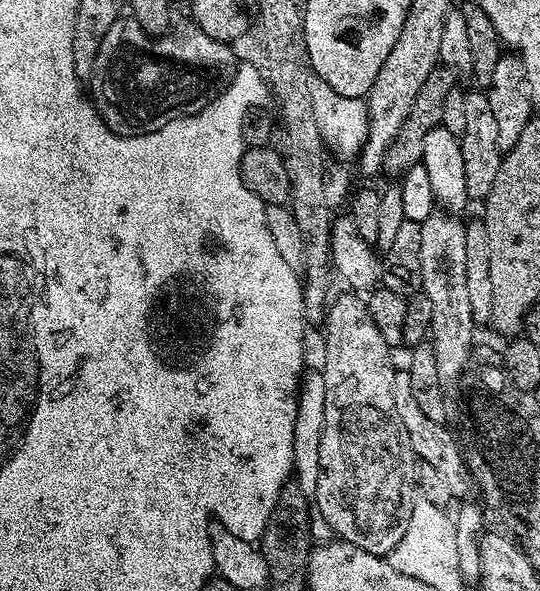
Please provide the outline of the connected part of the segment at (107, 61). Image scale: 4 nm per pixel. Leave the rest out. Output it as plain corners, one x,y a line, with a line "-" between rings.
118,17
101,39
89,82
89,98
99,110
108,132
113,135
144,135
177,121
184,115
196,115
206,109
220,90
235,76
237,58
232,44
209,37
204,31
190,29
180,35
166,33
159,38
147,35
132,17

